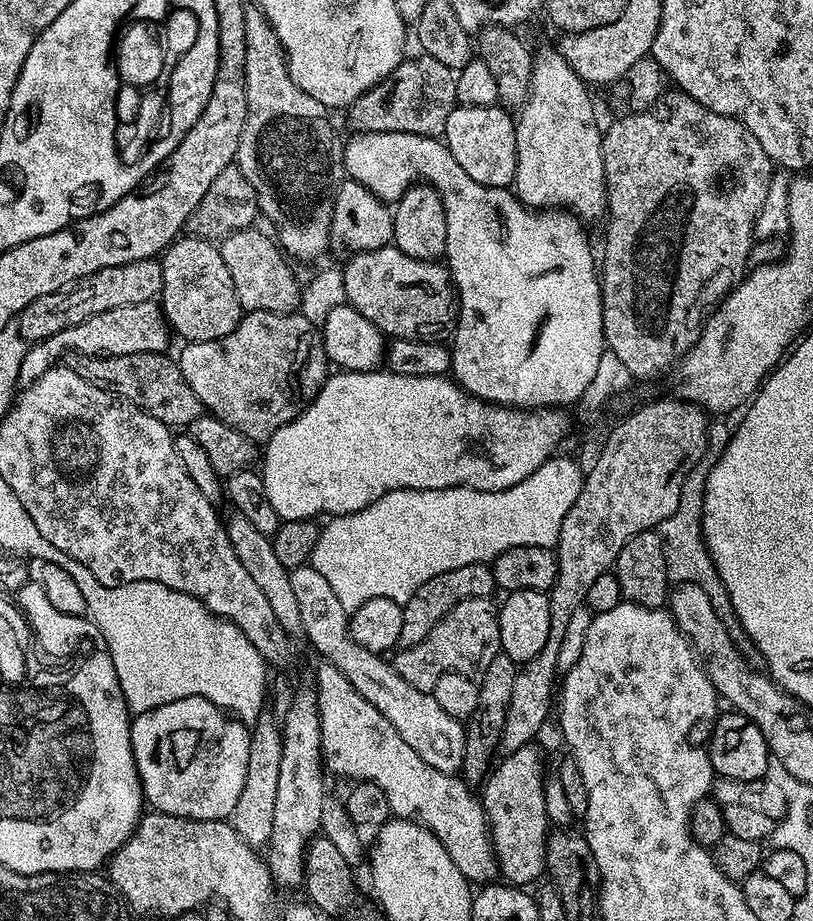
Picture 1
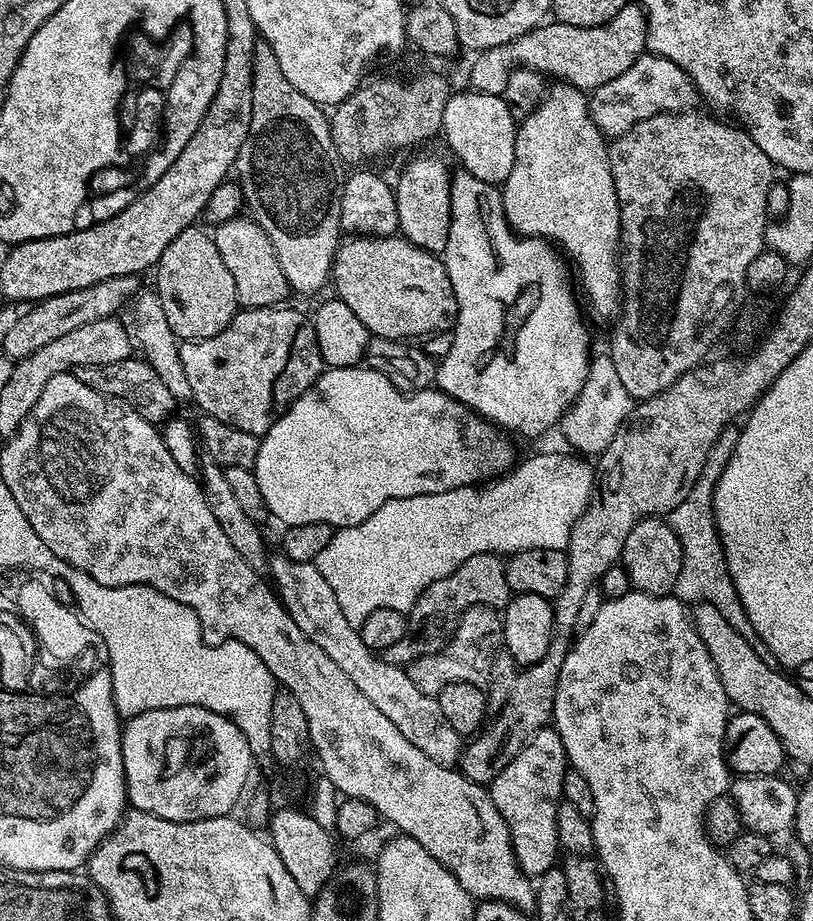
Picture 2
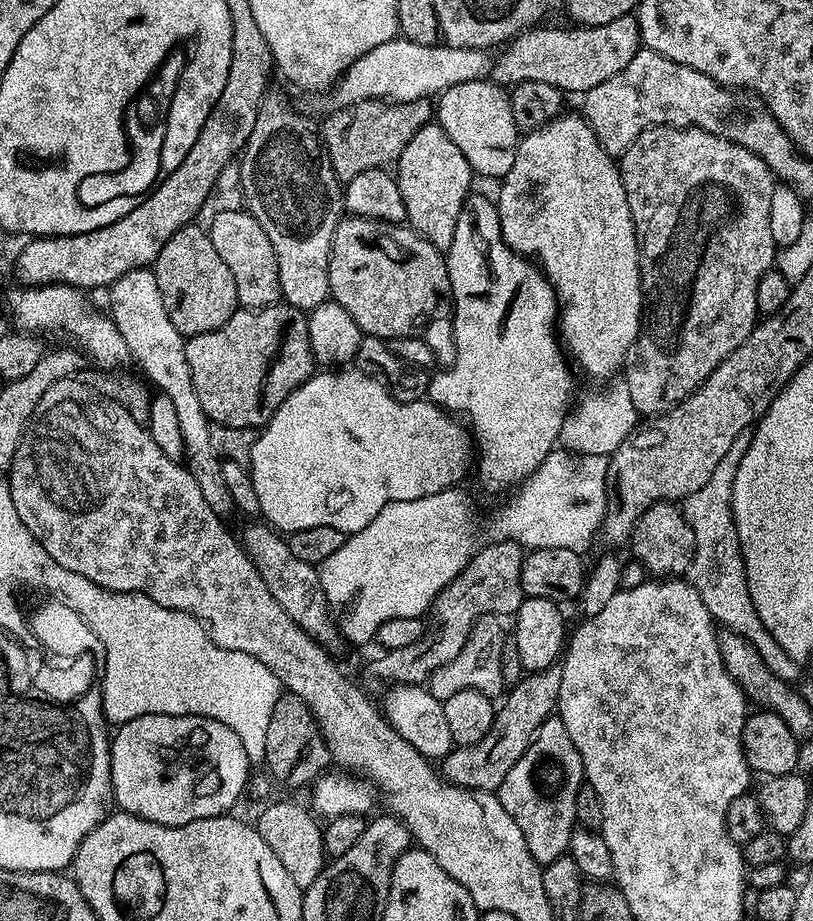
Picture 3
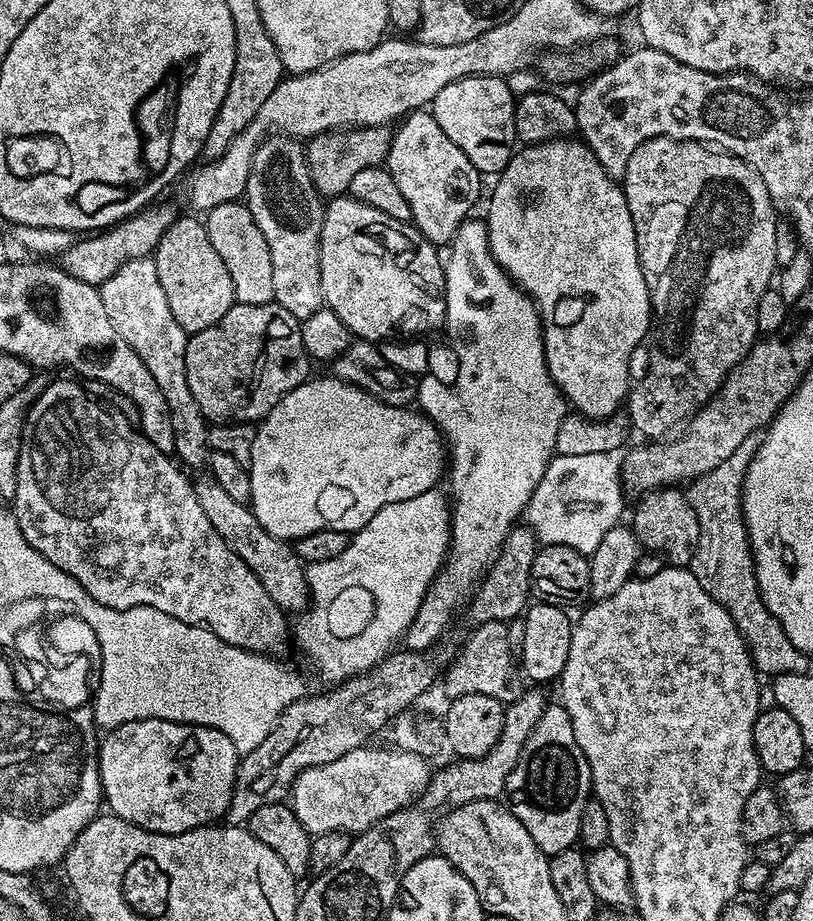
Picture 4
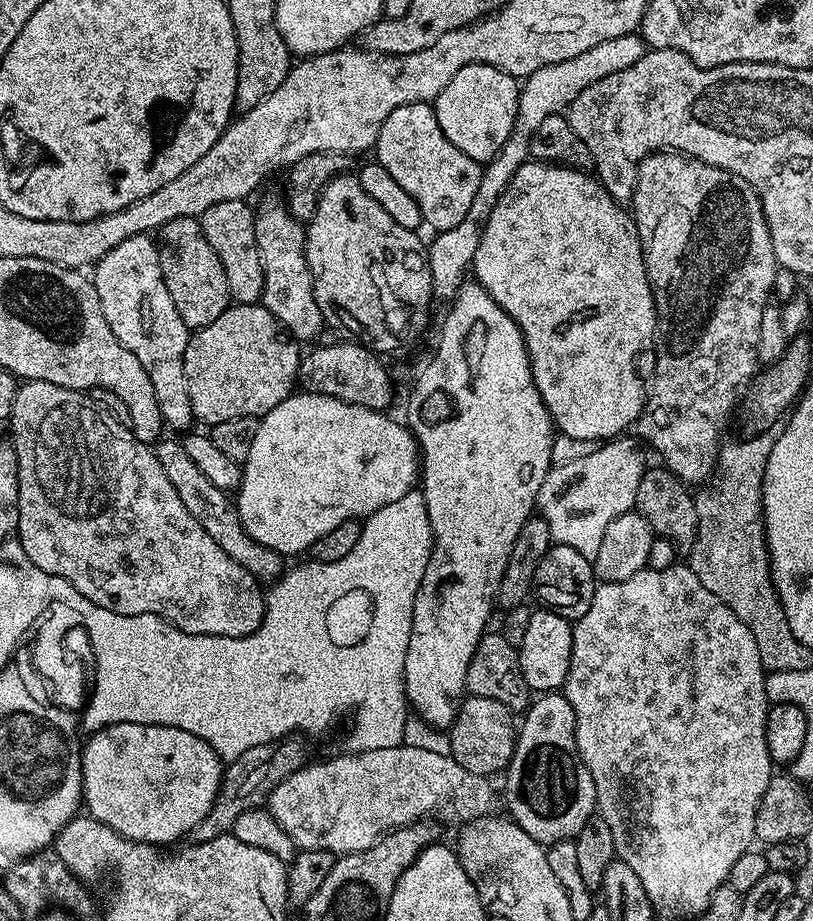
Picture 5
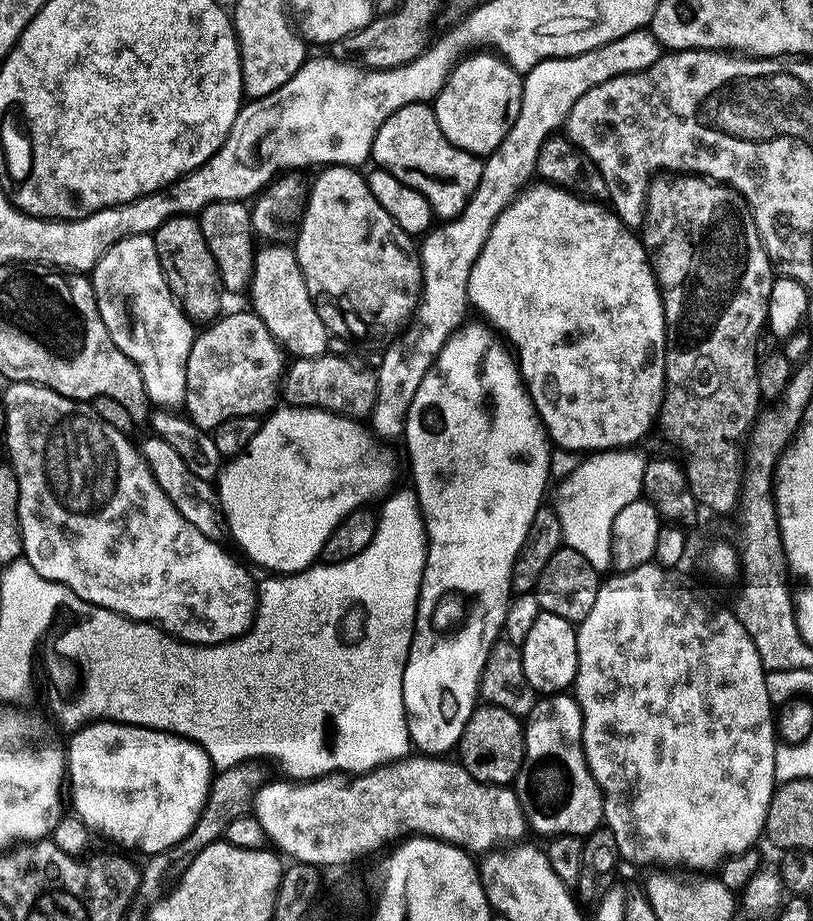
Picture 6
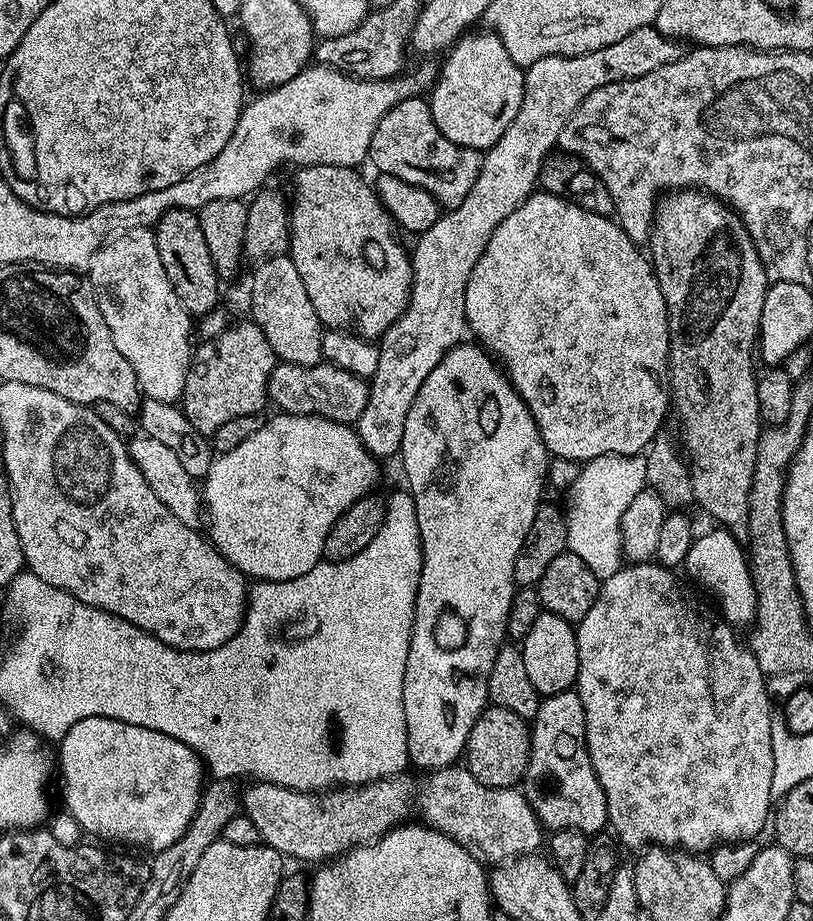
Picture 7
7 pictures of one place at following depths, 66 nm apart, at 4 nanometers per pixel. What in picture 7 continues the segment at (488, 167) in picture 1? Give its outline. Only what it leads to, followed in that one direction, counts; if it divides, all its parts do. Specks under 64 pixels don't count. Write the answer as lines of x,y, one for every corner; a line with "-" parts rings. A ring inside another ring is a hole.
488,30
483,31
473,31
471,34
461,35
452,44
450,51
443,57
443,59
445,58
444,66
440,72
438,70
438,79
431,89
432,96
430,95
432,117
438,130
442,130
442,134
446,134
446,138
450,138
450,142
463,148
477,150
494,147
498,138
502,138
502,134
506,134
510,122
514,122
514,118
518,118
518,110
522,106
524,97
525,69
519,68
510,58
510,54
506,54
506,46
502,46
502,42
496,35

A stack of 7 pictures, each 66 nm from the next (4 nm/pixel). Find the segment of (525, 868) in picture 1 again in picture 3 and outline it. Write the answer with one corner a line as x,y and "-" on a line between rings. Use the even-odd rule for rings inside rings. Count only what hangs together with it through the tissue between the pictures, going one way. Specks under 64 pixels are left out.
553,714
542,722
529,748
510,767
498,791
506,814
518,822
518,830
522,830
522,838
526,838
526,847
542,866
567,853
572,829
577,827
578,790
585,782
578,746
574,746
559,715

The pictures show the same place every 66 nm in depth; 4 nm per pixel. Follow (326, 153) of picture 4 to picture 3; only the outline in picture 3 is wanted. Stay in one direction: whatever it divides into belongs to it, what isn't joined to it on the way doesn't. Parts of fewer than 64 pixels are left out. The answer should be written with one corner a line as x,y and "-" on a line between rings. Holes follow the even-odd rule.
427,99
394,104
379,100
363,100
335,109
322,124
322,143
336,179
347,182
362,170
374,170
391,165
400,157
406,142
422,130
434,116
434,108

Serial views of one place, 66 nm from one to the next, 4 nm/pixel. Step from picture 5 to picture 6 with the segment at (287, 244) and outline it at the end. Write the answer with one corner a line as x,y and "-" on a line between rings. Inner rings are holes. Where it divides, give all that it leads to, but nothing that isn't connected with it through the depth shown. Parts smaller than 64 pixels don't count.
268,242
257,251
251,296
251,311
266,322
266,330
270,330
272,337
289,357
323,356
329,351
330,333
322,318
318,318
310,290
306,290
306,278
302,278
295,247
288,245
287,248
284,242

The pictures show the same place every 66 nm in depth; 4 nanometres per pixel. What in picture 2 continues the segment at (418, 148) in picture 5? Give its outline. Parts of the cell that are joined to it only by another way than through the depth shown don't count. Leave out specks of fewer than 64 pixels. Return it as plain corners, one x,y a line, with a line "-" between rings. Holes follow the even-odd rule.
416,156
400,172
400,177
394,180
396,201
398,202
399,235
414,246
427,252
442,254
446,250
446,238
450,238
450,186
452,172
448,164
440,156

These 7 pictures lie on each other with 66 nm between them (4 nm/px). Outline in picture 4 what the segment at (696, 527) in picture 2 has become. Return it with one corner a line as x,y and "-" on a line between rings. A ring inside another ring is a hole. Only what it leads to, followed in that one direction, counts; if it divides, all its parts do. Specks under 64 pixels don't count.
759,435
751,436
742,441
742,446
726,458
726,462
721,462
719,466
714,466
710,474
699,476
697,480
691,481
687,485
686,495
692,501
694,510
700,519
700,541
696,547
696,552
692,556
690,565
694,578
702,582
702,590
706,594
713,596
724,609
732,615
737,628
745,634
751,632
780,632
780,624
769,612
764,611
764,604
760,601
760,591
756,588
756,571
752,561
752,547
748,541
748,531
744,525
744,511
740,505
742,490
744,489
744,475
758,450
761,437

